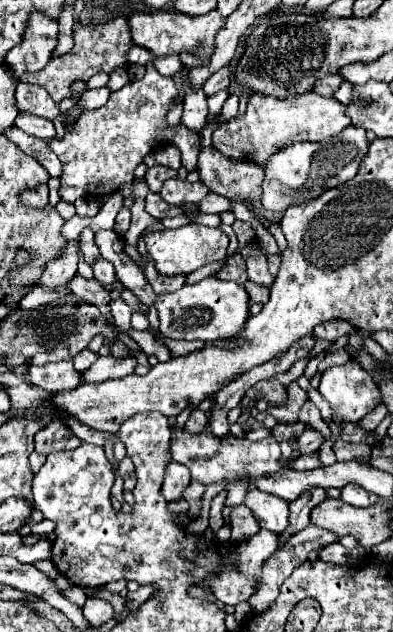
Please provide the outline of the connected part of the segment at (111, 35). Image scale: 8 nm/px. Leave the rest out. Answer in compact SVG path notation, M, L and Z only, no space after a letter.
M119 16L107 24L97 24L97 26L75 24L73 26L73 40L75 40L75 46L69 54L49 60L49 64L37 74L25 74L21 78L21 82L39 84L39 86L47 88L47 92L51 94L51 98L55 102L61 102L63 98L71 96L71 84L75 80L89 80L97 72L109 74L115 68L121 68L121 66L125 68L127 66L127 52L133 48L129 24L127 24L127 18L123 18L123 16Z

